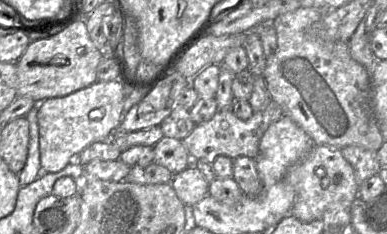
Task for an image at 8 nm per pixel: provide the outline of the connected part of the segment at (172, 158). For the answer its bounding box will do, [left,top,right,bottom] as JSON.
[153,136,193,175]

